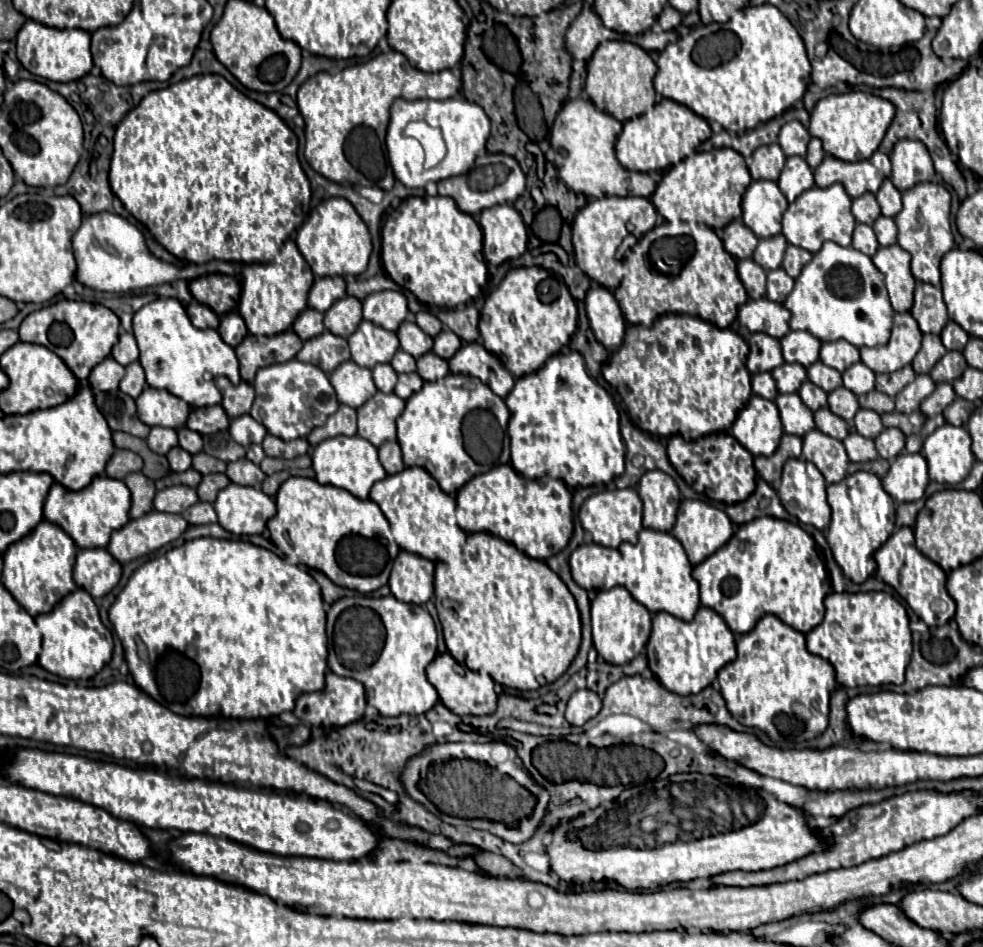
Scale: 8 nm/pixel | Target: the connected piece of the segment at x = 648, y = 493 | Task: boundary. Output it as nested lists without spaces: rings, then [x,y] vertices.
[[[652,470],[640,478],[638,494],[644,502],[644,528],[670,532],[680,504],[680,490],[672,478],[660,474],[660,470]]]

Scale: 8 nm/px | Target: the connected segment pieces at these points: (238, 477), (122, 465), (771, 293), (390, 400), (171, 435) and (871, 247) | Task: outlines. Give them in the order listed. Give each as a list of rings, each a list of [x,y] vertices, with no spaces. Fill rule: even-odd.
[[[246,458],[230,462],[226,468],[226,476],[230,478],[230,482],[234,482],[238,486],[252,486],[252,488],[260,488],[262,480],[266,478],[266,474],[260,470],[260,466],[248,462]]]
[[[116,450],[106,466],[106,476],[122,480],[126,474],[140,470],[142,470],[142,462],[138,454],[132,454],[130,450]]]
[[[772,270],[768,272],[768,286],[766,286],[766,298],[772,302],[784,302],[786,296],[792,292],[794,280],[782,270]]]
[[[378,392],[358,408],[358,436],[372,442],[376,448],[396,440],[396,418],[404,410],[404,400],[396,394]]]
[[[154,426],[146,438],[146,444],[150,446],[152,452],[156,454],[168,454],[170,448],[178,446],[178,436],[176,430],[164,428],[164,426]]]
[[[856,224],[856,230],[854,230],[854,236],[852,236],[852,246],[868,256],[874,256],[876,250],[878,250],[878,240],[876,240],[876,234],[870,226],[864,226],[864,224]]]

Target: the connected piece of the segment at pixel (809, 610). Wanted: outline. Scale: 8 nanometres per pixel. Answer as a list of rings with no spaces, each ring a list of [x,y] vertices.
[[[756,518],[740,526],[720,550],[694,568],[702,606],[718,612],[736,634],[750,632],[766,614],[774,614],[790,628],[808,634],[824,620],[824,598],[830,592],[826,568],[810,564],[814,554],[816,542],[798,524]]]

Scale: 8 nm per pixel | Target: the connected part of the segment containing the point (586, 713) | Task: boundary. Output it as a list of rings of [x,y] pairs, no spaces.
[[[576,690],[566,706],[566,720],[572,726],[584,726],[588,720],[592,720],[602,708],[602,700],[592,690]]]

